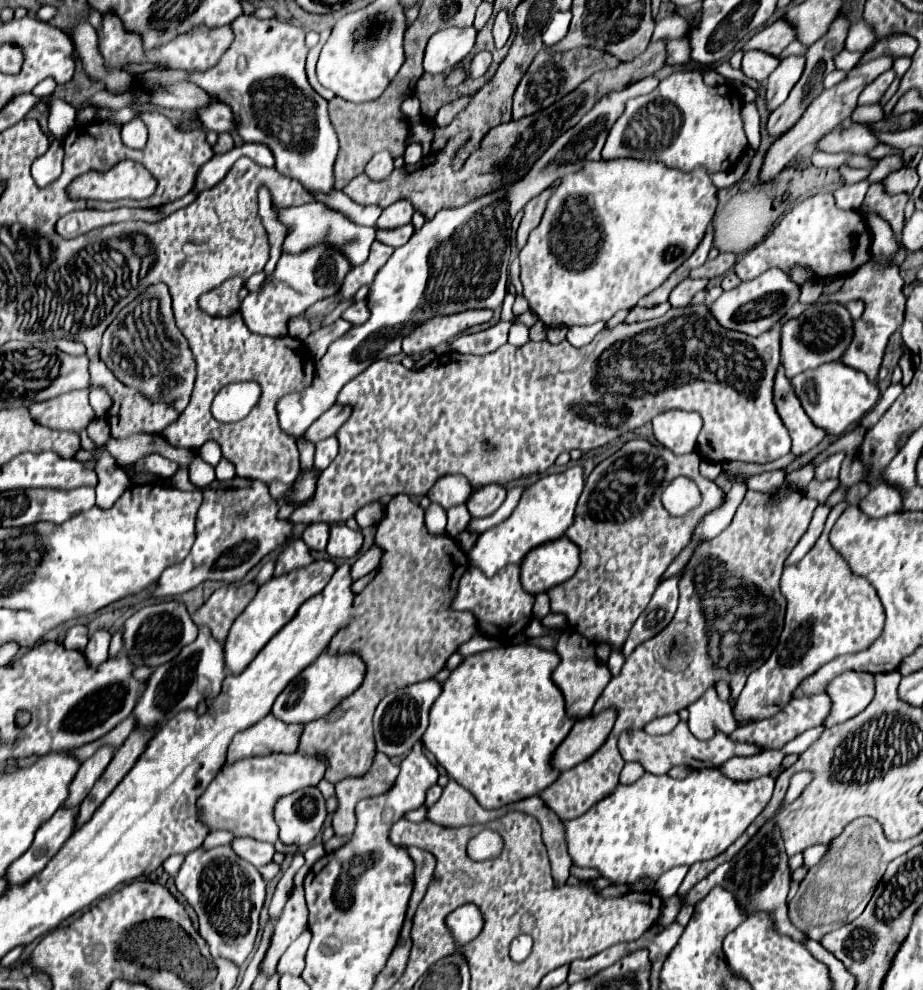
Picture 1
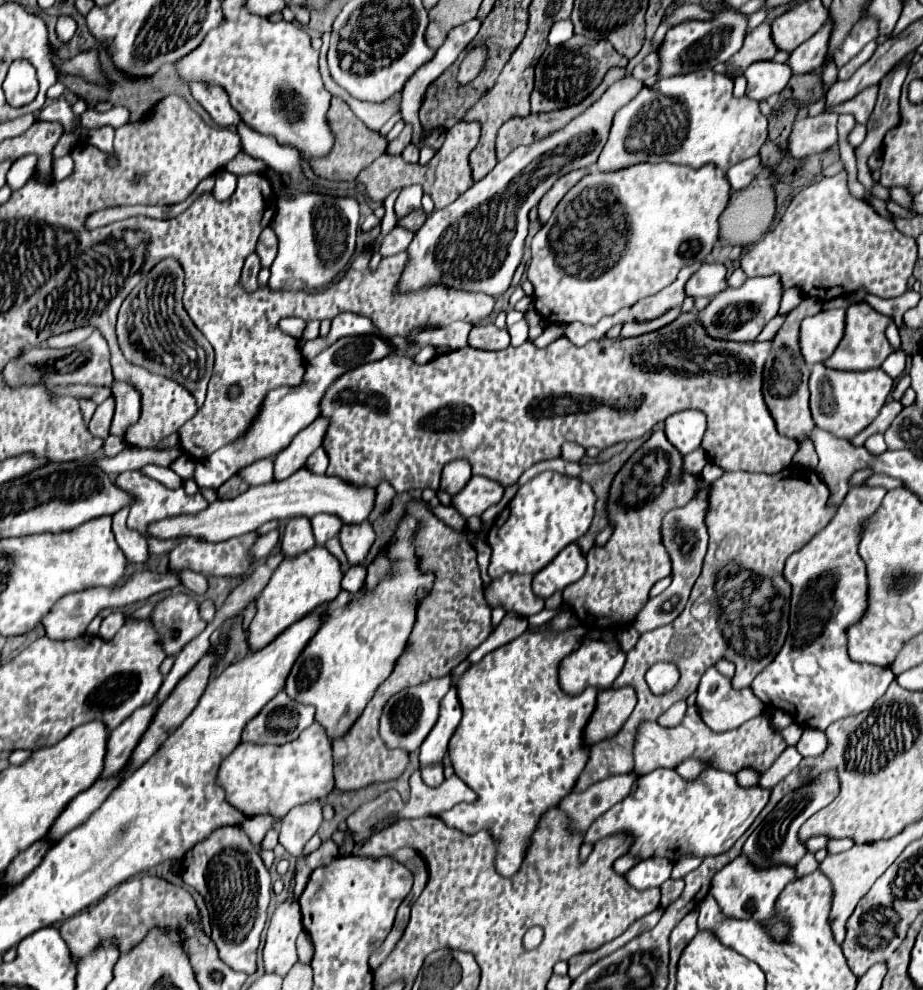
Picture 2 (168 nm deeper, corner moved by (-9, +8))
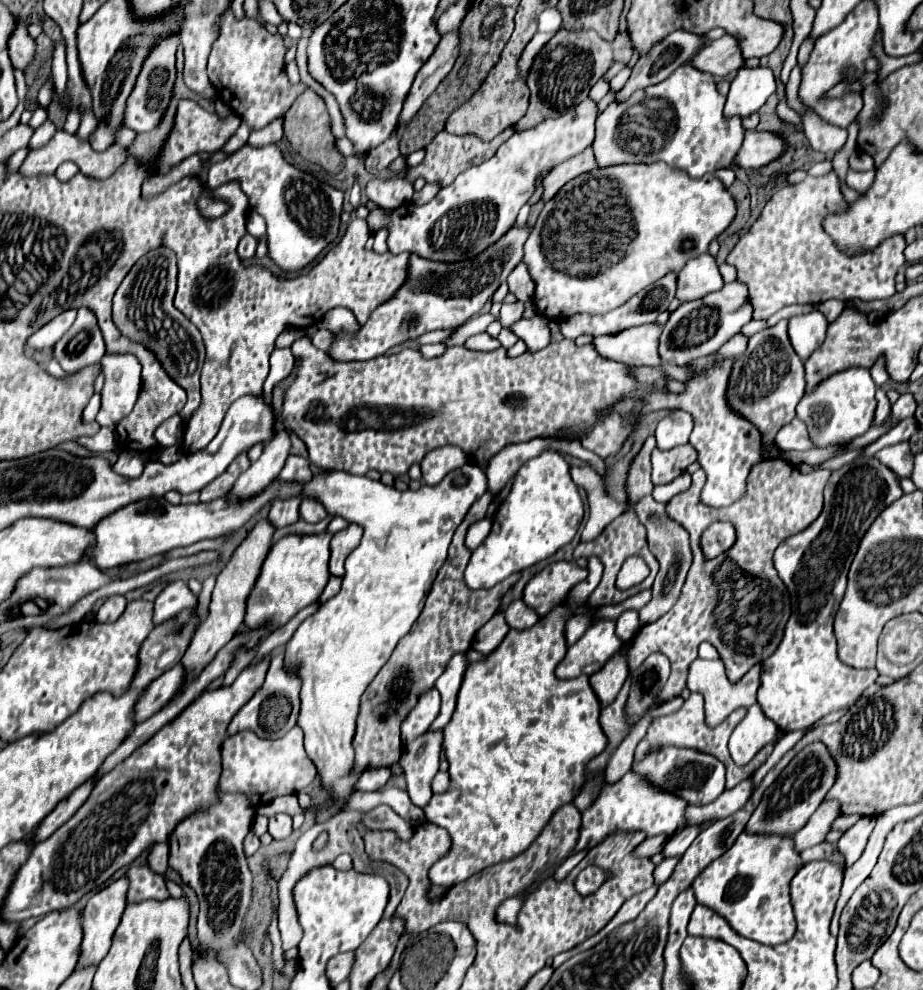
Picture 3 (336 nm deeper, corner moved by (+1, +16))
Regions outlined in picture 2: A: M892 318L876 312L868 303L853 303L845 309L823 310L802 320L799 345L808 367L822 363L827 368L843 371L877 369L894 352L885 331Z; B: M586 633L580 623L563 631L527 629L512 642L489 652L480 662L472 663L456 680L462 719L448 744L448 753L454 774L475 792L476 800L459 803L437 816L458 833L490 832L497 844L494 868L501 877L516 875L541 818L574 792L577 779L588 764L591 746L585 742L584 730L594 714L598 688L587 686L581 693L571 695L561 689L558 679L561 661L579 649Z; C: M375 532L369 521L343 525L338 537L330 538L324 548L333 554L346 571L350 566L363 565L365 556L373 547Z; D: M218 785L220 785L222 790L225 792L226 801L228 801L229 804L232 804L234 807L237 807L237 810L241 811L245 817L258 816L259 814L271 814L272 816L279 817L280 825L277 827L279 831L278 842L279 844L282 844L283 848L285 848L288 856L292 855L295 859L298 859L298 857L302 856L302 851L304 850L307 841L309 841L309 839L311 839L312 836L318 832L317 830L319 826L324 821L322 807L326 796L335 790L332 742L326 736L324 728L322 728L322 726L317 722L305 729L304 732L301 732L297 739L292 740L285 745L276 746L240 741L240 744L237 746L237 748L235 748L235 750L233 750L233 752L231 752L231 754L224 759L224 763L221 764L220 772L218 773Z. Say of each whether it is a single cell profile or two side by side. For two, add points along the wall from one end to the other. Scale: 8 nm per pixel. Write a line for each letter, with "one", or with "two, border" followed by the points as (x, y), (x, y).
A: two, border (846, 310), (842, 337), (832, 354), (821, 362)
B: one
C: two, border (338, 537), (339, 545), (349, 567)
D: two, border (322, 802), (309, 800), (306, 803), (296, 805), (280, 819)

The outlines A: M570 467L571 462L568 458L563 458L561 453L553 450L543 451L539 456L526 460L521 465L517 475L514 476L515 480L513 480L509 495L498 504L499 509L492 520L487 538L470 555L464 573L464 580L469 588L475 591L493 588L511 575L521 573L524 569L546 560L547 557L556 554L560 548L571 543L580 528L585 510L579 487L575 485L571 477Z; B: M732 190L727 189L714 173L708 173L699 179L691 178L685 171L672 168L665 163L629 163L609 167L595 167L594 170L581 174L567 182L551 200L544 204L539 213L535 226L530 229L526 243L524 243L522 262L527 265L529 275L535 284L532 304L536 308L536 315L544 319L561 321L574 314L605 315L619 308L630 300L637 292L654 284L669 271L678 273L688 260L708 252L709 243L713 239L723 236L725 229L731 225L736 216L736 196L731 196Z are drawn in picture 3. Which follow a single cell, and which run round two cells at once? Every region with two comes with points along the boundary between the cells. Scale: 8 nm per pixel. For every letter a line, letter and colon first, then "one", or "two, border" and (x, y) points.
A: one
B: one

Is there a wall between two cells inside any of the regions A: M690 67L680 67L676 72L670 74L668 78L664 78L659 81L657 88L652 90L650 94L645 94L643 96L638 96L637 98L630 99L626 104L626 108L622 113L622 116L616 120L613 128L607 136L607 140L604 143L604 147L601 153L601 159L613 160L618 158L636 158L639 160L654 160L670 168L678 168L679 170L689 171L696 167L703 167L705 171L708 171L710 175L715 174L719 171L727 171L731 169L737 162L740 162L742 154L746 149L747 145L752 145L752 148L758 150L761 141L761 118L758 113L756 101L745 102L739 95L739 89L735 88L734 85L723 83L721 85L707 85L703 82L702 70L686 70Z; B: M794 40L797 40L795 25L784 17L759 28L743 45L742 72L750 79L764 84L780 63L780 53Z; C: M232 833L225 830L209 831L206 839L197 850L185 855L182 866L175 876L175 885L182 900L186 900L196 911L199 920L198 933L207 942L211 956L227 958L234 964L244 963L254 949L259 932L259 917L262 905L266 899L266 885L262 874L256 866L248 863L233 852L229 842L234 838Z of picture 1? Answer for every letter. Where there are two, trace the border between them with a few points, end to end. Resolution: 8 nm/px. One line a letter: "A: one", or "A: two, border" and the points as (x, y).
A: two, border (743, 101), (740, 115), (744, 135), (749, 144)
B: two, border (744, 51), (760, 49), (778, 57)
C: two, border (228, 845), (221, 844), (209, 849), (200, 847)

